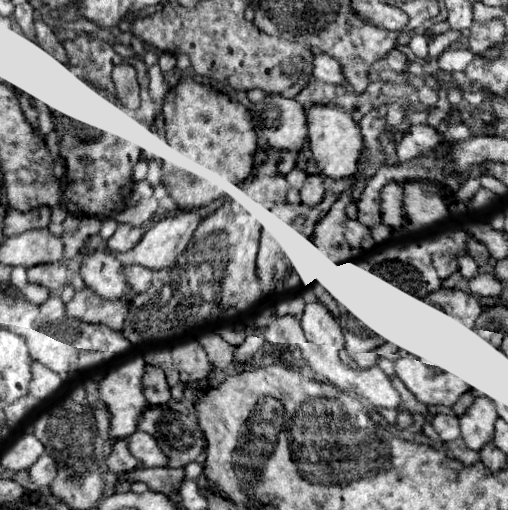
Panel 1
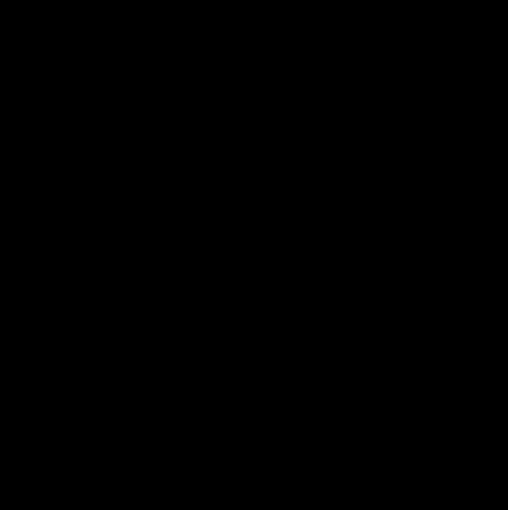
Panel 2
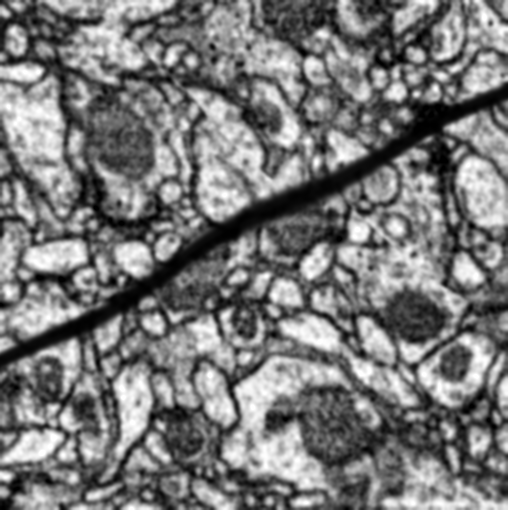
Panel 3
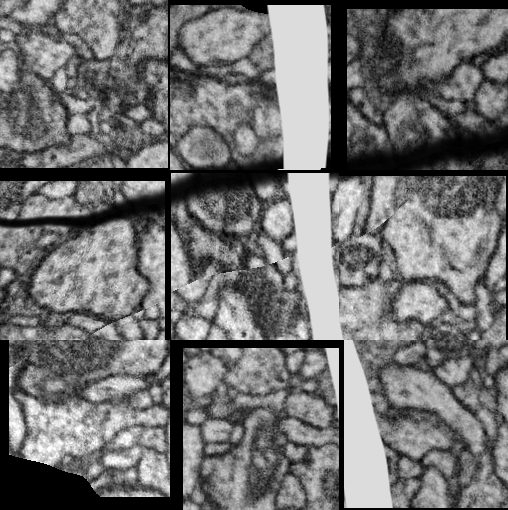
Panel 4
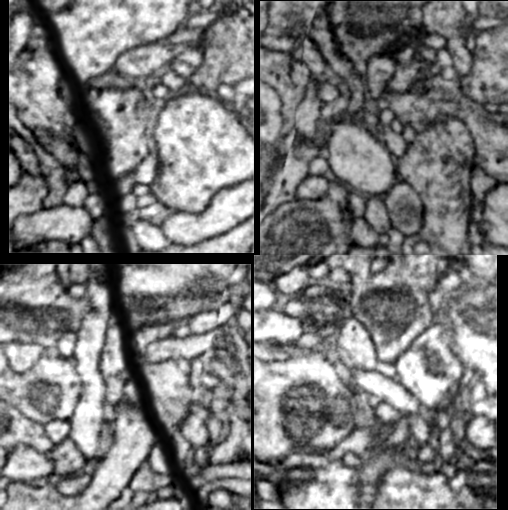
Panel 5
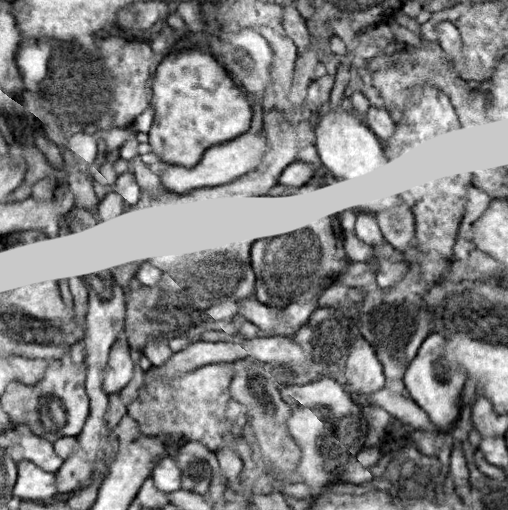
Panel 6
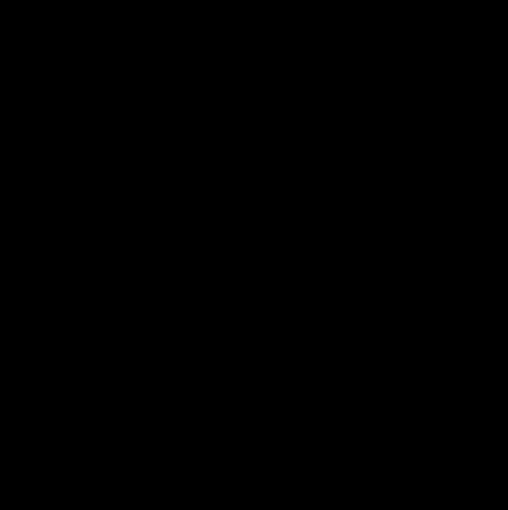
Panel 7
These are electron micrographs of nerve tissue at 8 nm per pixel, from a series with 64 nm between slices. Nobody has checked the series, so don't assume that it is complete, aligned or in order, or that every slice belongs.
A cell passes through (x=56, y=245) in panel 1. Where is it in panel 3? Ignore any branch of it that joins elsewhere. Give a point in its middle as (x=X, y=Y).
(x=57, y=258)

